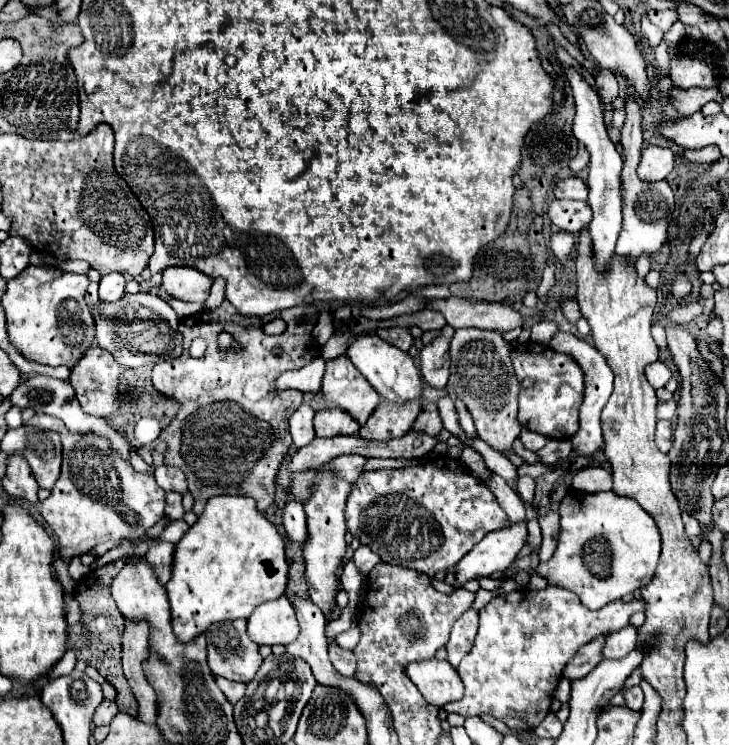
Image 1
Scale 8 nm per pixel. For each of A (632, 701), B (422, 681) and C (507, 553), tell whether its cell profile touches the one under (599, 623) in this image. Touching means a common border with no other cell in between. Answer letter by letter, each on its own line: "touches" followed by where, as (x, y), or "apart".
A: apart
B: touches (463, 686)
C: apart

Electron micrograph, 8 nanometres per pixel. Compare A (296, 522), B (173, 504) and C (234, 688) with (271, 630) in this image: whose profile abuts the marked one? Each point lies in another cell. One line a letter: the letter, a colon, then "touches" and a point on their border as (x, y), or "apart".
A: apart
B: apart
C: apart

